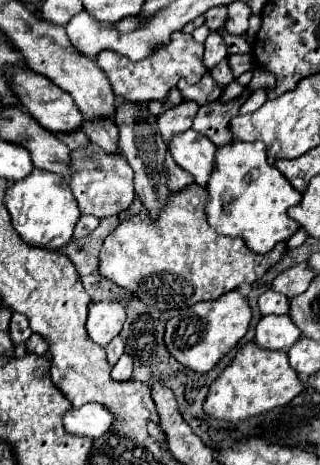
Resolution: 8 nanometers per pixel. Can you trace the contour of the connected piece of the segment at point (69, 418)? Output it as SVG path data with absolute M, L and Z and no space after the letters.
M85 403L79 409L69 409L63 417L67 433L89 439L99 439L105 435L111 429L113 421L115 419L111 411L99 403Z

